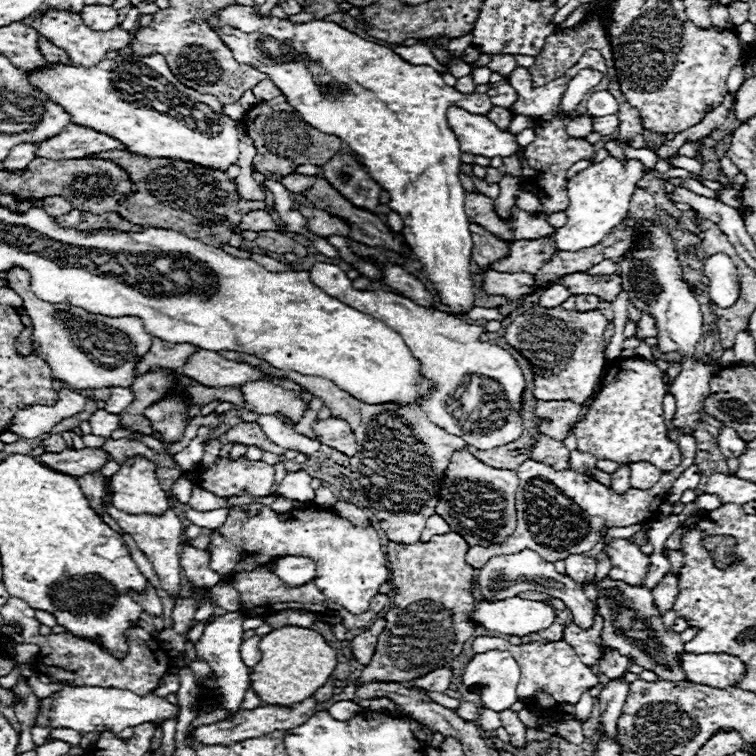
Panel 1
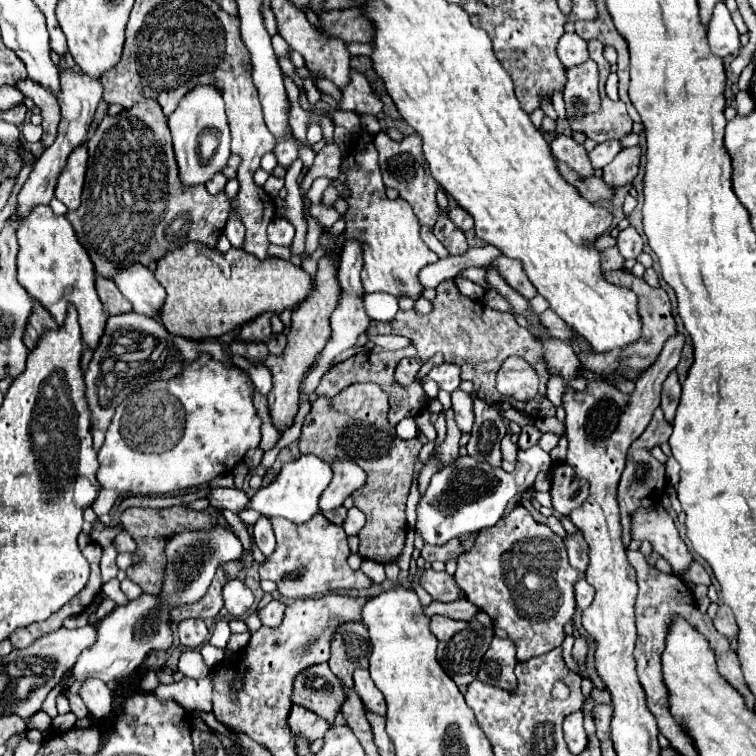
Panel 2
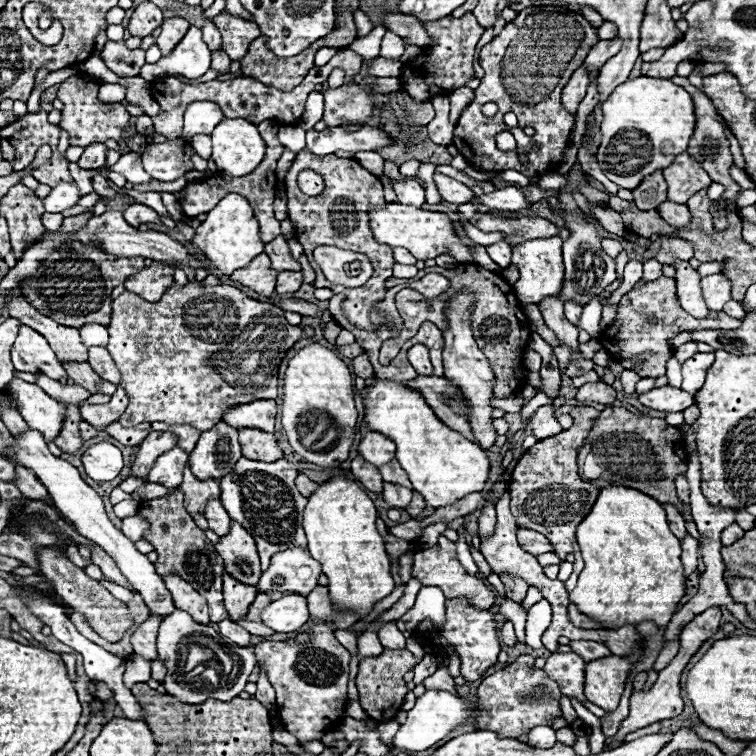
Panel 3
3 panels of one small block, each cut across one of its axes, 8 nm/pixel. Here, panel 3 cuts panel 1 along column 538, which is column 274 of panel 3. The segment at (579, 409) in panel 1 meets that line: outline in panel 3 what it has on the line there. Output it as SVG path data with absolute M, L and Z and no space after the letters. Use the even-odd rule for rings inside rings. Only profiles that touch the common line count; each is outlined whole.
M254 400L240 404L224 414L224 422L232 428L260 428L262 432L274 432L276 418L276 400Z

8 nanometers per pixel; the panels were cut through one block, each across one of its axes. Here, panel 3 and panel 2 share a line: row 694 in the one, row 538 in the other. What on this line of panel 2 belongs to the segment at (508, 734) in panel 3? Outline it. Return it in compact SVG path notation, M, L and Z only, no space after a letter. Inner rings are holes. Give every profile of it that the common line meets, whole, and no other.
M518 504L510 514L500 518L494 526L478 532L472 550L458 558L458 570L454 574L458 586L466 592L466 598L484 610L494 624L494 634L510 638L516 644L516 656L520 662L540 656L562 644L566 638L564 624L574 616L574 584L584 578L568 564L566 544L546 524L538 524L532 514Z

